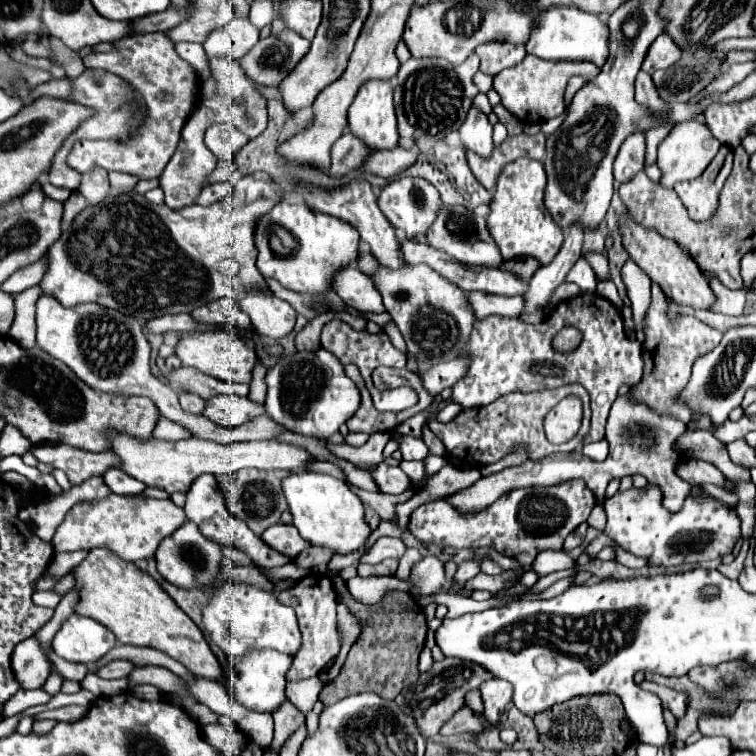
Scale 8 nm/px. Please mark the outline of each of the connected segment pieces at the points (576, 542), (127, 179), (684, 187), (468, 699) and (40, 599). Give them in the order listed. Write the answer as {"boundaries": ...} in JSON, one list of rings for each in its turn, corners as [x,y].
{"boundaries":[[[[581,523],[575,531],[571,531],[571,535],[567,535],[567,539],[565,539],[565,551],[579,547],[579,545],[585,541],[587,529],[589,529],[589,525],[587,525],[587,523]]],[[[111,171],[109,173],[109,183],[111,183],[111,189],[117,189],[117,191],[123,191],[123,193],[127,193],[127,191],[131,191],[135,185],[137,185],[137,181],[139,179],[135,179],[133,175],[127,175],[127,173],[115,173],[115,171]]],[[[721,147],[719,153],[713,157],[711,165],[699,175],[695,181],[675,183],[675,193],[683,201],[689,211],[689,217],[695,221],[709,221],[717,207],[719,207],[719,193],[727,175],[731,173],[733,165],[733,151],[729,147]]],[[[472,690],[465,696],[465,702],[475,713],[483,714],[483,702],[479,690]]],[[[35,591],[33,593],[33,603],[41,605],[41,607],[57,607],[61,601],[61,595],[55,591]]]]}

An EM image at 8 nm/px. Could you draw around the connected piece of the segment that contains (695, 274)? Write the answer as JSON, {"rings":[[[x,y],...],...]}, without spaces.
{"rings":[[[625,215],[621,221],[621,235],[629,257],[651,277],[651,281],[655,281],[663,289],[663,293],[671,301],[691,309],[711,309],[711,303],[715,303],[715,293],[711,291],[707,279],[701,275],[697,263],[687,253],[683,253],[675,241],[661,237],[653,229],[641,227],[639,223],[631,221],[629,215]]]}

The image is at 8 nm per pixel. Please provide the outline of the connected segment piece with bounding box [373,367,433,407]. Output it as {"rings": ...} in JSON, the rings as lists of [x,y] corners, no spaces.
{"rings":[[[377,367],[373,373],[373,383],[379,389],[399,387],[399,385],[411,385],[419,393],[419,403],[415,407],[429,407],[433,403],[433,397],[427,395],[427,389],[423,387],[423,381],[417,373],[409,369],[389,369],[389,367]]]}

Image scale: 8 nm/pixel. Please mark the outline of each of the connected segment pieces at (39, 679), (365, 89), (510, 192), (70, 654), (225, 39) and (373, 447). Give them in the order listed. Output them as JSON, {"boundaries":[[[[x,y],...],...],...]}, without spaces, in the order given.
{"boundaries":[[[[33,635],[31,639],[25,639],[15,647],[11,657],[11,667],[23,689],[43,687],[45,679],[51,673],[49,651],[43,649],[39,639],[35,639]]],[[[367,81],[349,107],[349,131],[369,149],[393,149],[399,145],[397,117],[393,109],[393,93],[387,81]]],[[[527,157],[509,163],[497,179],[497,191],[491,201],[487,227],[505,261],[517,257],[535,257],[541,265],[547,265],[563,245],[563,231],[541,201],[541,181],[547,181],[543,163]]],[[[71,615],[53,637],[53,651],[67,661],[95,663],[115,647],[115,635],[99,621]]],[[[235,17],[227,27],[213,31],[203,43],[203,47],[207,55],[227,55],[241,59],[241,55],[251,51],[251,47],[257,41],[259,41],[259,31],[247,19]]],[[[375,433],[369,437],[369,441],[361,447],[351,447],[351,445],[331,445],[329,443],[329,451],[333,451],[337,457],[343,457],[355,465],[361,465],[361,467],[373,467],[375,463],[383,461],[383,447],[387,445],[389,441],[389,433]]]]}

